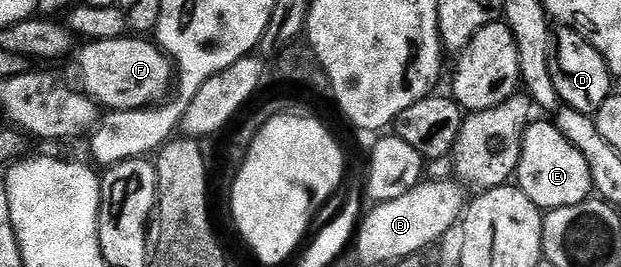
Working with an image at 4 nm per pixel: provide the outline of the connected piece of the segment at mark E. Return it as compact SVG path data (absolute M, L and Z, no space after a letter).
M531 120L522 136L522 150L518 160L516 184L536 203L536 207L549 211L556 207L572 207L591 200L594 184L588 159L580 155L577 147L558 130L557 124Z

